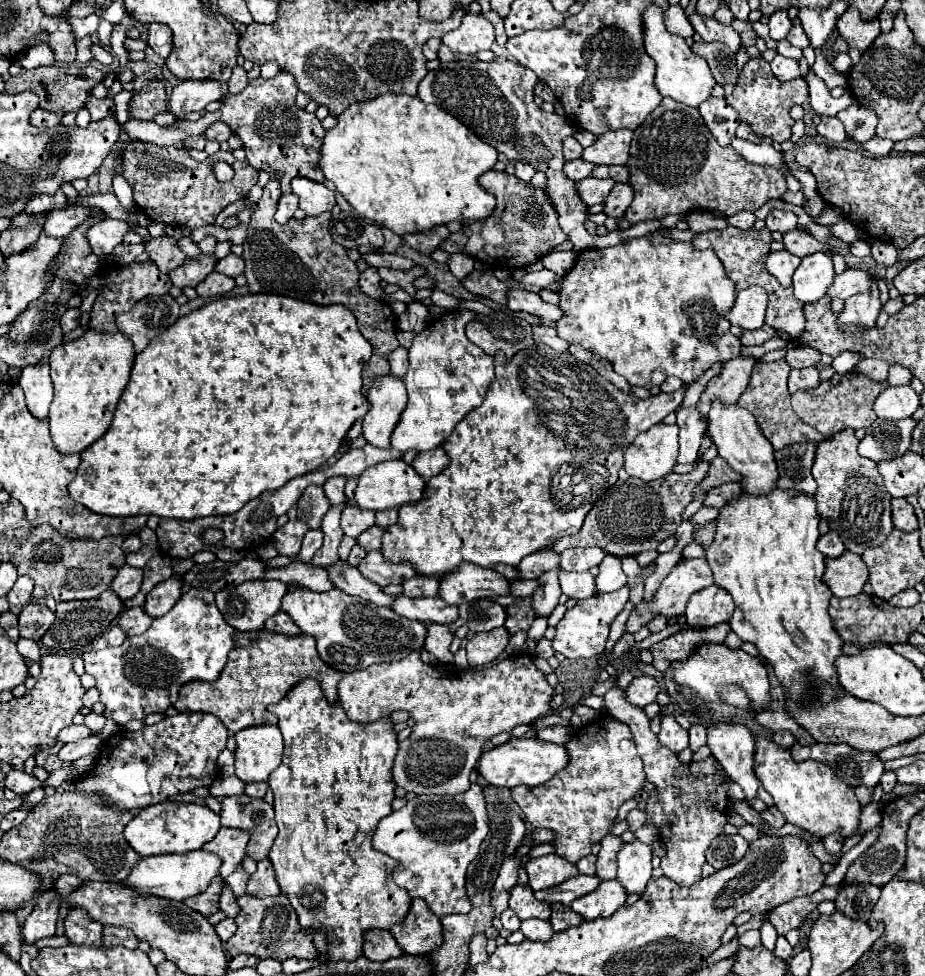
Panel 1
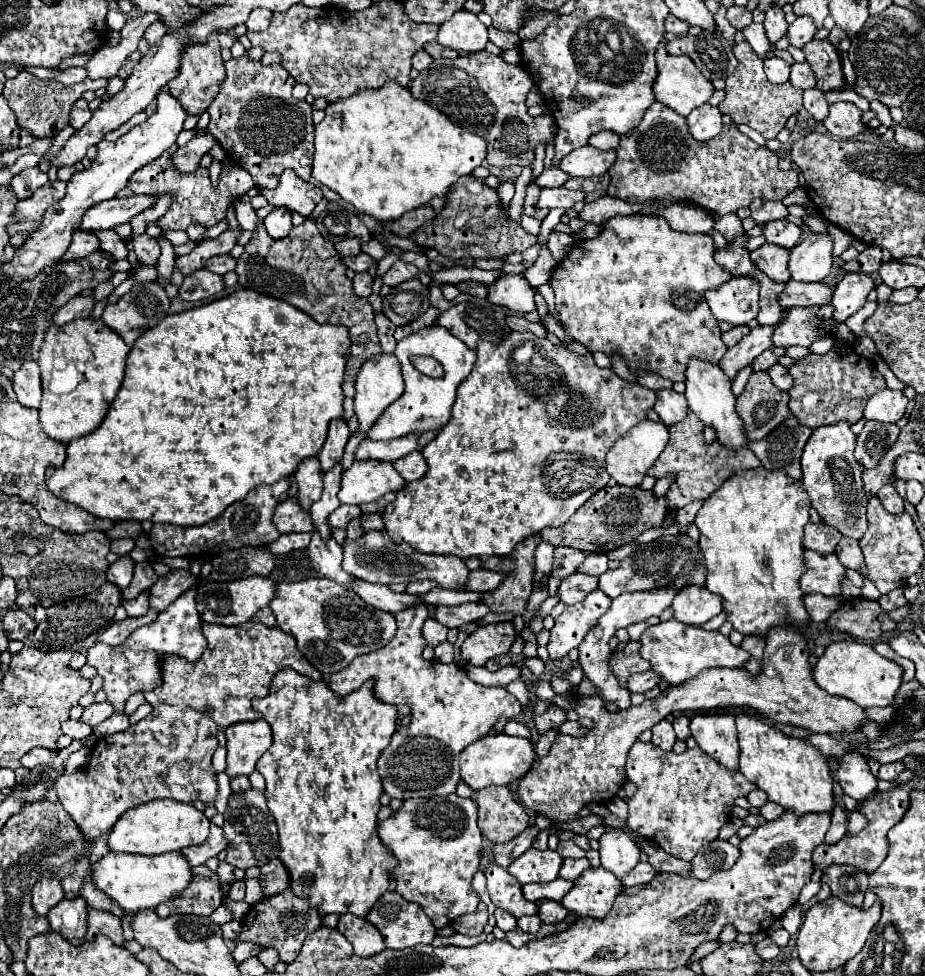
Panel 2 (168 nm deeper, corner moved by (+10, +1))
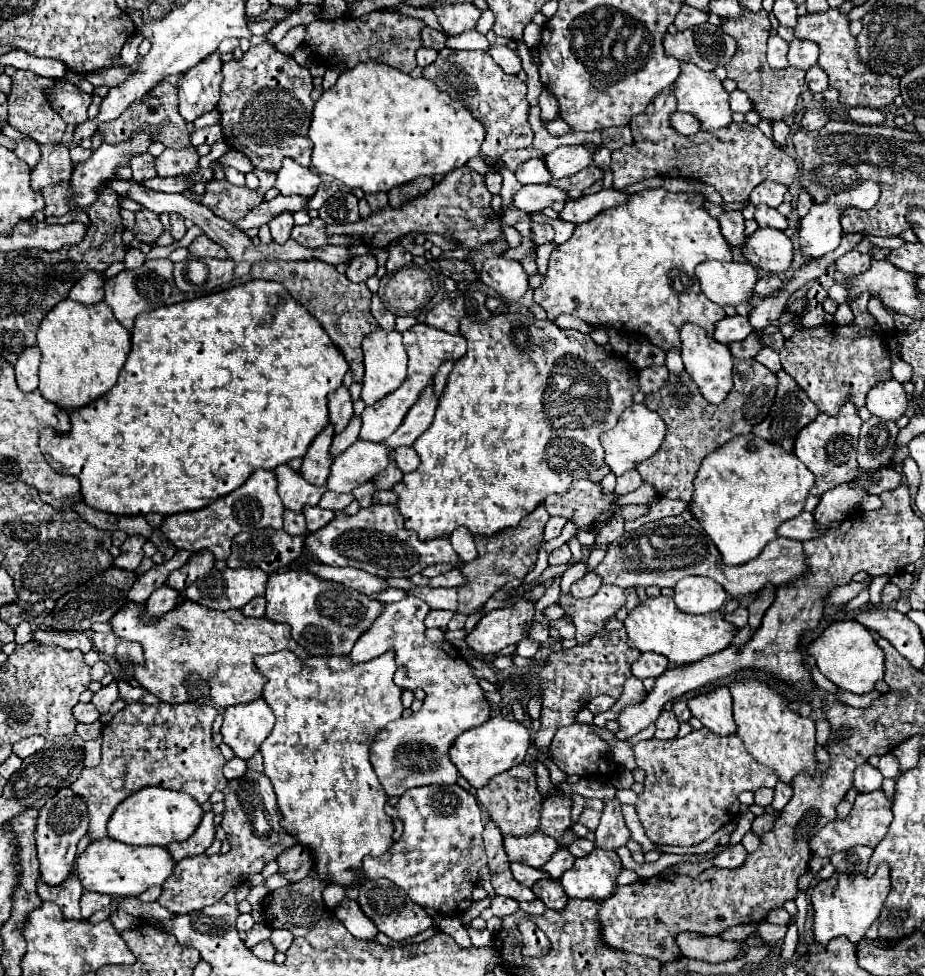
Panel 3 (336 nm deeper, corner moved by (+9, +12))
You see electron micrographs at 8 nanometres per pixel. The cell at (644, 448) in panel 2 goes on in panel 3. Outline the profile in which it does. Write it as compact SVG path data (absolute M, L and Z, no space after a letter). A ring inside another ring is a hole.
M631 405L623 411L623 415L619 417L619 423L601 435L601 445L605 449L605 463L609 465L613 475L623 475L625 471L635 469L641 461L657 453L657 449L663 443L663 437L665 437L663 419L655 411L643 405Z

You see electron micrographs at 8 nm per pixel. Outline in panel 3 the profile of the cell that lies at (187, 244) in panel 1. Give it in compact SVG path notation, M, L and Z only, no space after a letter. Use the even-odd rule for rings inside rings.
M59 143L41 145L39 165L31 171L31 187L43 189L55 185L59 181L67 181L71 177L75 163L69 157L69 147Z

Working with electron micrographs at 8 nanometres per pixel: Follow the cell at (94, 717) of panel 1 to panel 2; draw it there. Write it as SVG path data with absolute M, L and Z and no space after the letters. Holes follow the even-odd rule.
M102 702L102 704L90 704L86 710L84 710L84 714L82 714L82 722L84 724L88 724L88 726L98 726L102 720L106 720L110 714L112 714L114 710L112 710L112 706L108 704L108 702Z

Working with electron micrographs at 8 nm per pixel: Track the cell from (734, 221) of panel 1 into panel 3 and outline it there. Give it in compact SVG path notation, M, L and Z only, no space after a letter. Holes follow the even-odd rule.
M725 211L719 217L719 223L721 223L723 237L727 239L727 243L731 247L743 247L745 245L745 233L743 233L745 219L743 219L741 211Z

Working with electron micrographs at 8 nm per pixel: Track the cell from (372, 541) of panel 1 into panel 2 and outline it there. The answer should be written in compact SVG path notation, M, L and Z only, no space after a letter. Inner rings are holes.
M362 514L362 530L382 530L382 516L378 514Z

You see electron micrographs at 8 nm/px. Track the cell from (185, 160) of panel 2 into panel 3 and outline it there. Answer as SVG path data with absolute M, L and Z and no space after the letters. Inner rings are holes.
M185 147L185 149L165 149L157 159L155 159L155 169L159 177L177 177L177 175L187 175L199 167L197 163L199 155L195 153L195 147Z

